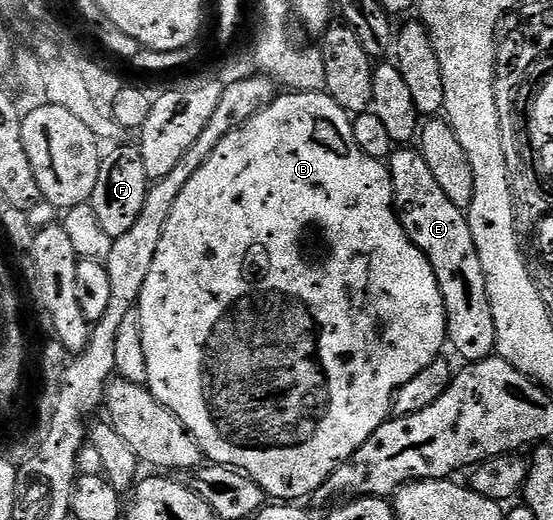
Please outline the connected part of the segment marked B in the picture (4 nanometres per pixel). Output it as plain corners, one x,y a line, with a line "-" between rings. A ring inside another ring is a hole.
287,91
283,94
276,96
273,104
266,105
261,112
254,113
244,125
237,127
237,131
227,133
225,139
221,139
221,143
217,143
217,147
209,155
207,162
197,171
197,175
193,175
193,179
189,179
189,183
185,183
185,191
181,191
181,195
177,195
177,203
173,203
169,223
165,223
163,228
161,244
157,246
153,267
149,267
149,276
141,287
137,312
141,327
141,347
145,347
146,388
151,390
153,396
166,409
173,411
173,415
177,415
177,419
187,428
187,432
195,438
199,448
202,449
204,458
216,465
228,465
231,469
238,469
240,473
254,479
268,498
274,499
276,502
299,503
302,502
302,497
310,498
319,490
323,483
329,479
329,475
333,475
333,471
337,471
337,467
344,465
355,454
357,447
361,447
361,443
365,443
365,439
369,439
369,435
373,435
373,431
377,431
377,427
381,427
384,421
388,420
393,411
395,393
402,385
409,383
409,379
413,379
413,375
425,371
425,367
429,367
429,363
440,360
442,353
439,352
442,351
443,345
445,349
449,338
447,336
447,312
441,295
441,287
437,283
437,275
433,271
429,258
411,242
409,235
399,222
399,215
394,206
395,192
391,186
390,168
384,162
365,155
365,151
361,151
361,147
357,147
357,143
353,139
352,118
326,91
320,93

